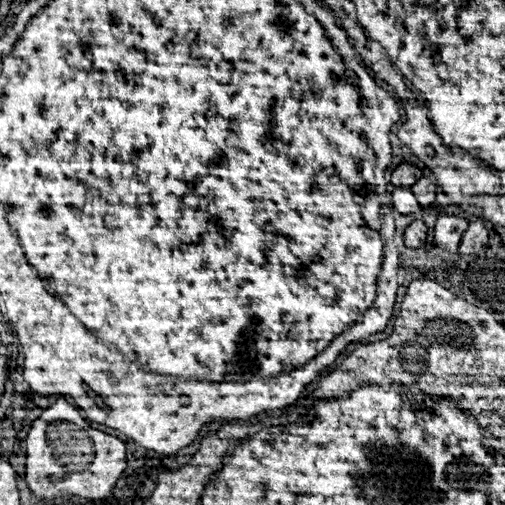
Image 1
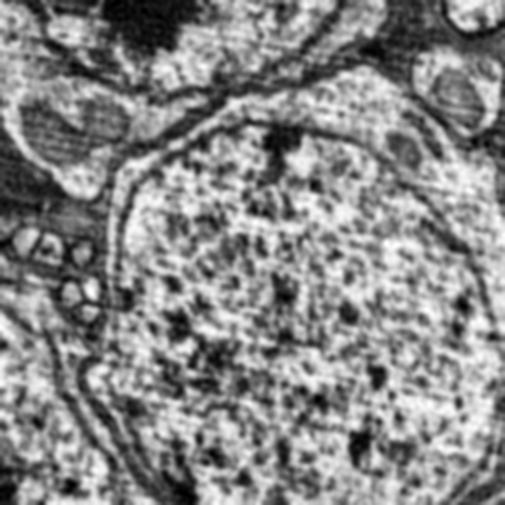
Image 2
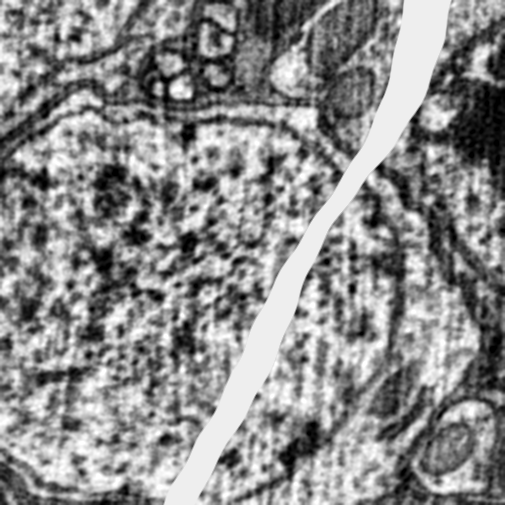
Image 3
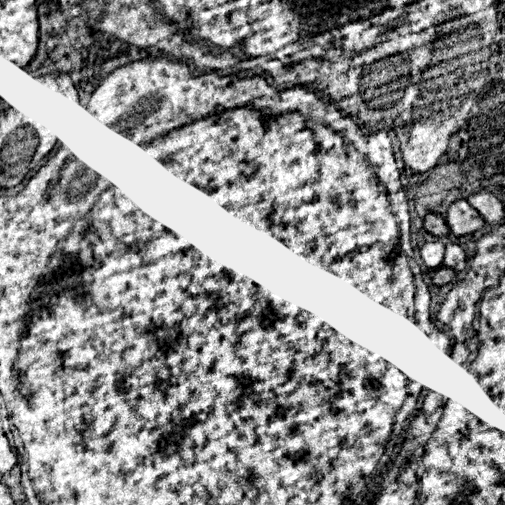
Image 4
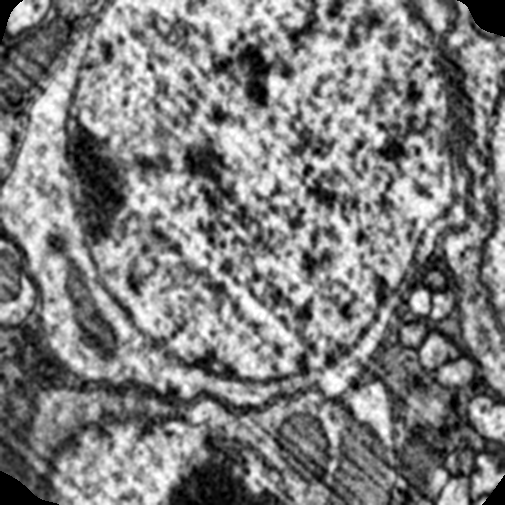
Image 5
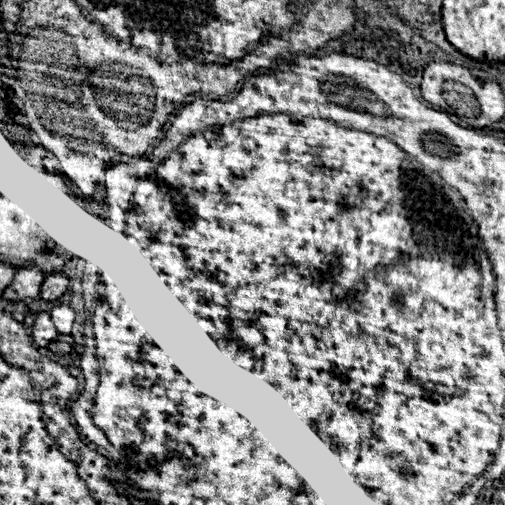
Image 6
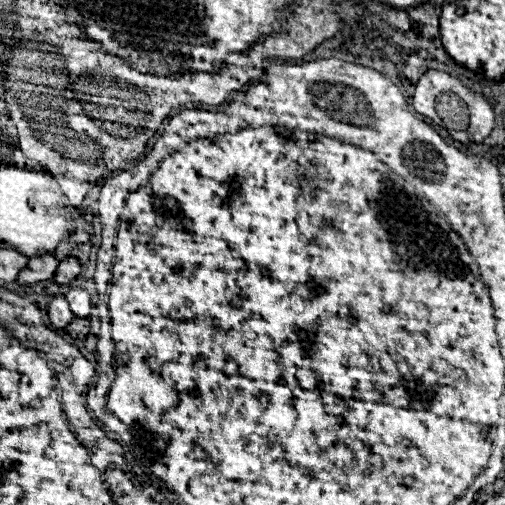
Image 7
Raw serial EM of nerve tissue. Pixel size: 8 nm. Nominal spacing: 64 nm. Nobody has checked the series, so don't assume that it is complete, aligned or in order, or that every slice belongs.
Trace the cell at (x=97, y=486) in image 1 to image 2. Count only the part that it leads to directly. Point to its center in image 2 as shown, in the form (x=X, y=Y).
(x=486, y=74)

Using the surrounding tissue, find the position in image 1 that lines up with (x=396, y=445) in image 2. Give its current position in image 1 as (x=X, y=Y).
(x=84, y=73)

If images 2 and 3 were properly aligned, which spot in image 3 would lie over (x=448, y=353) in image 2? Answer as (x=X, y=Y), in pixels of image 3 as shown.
(x=171, y=443)

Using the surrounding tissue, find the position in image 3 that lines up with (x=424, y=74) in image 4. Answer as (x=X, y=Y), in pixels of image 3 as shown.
(x=352, y=55)

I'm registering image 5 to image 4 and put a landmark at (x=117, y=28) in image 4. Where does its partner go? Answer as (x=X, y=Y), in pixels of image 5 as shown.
(x=40, y=394)

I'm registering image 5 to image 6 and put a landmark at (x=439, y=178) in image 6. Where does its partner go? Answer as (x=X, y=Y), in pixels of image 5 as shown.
(x=77, y=214)

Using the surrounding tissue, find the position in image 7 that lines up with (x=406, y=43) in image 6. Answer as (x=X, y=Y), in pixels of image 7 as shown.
(x=403, y=47)

